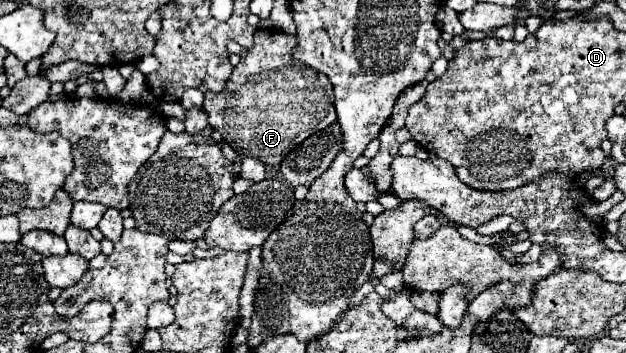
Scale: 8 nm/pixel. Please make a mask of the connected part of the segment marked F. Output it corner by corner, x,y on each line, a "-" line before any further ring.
259,29
255,31
255,43
233,69
231,79
227,81
221,93
205,93
203,109
209,115
209,125
221,133
221,137
241,155
257,157
267,165
279,165
285,155
297,147
307,137
335,123
335,107
333,107
333,85
325,75
301,65
291,59
291,49
295,47
293,35
283,35
275,29

